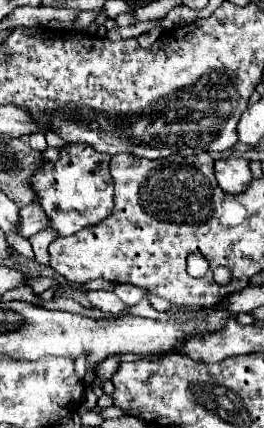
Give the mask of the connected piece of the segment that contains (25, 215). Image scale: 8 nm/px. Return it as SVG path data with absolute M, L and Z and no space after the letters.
M32 202L24 208L20 208L20 230L24 230L24 238L34 236L40 230L46 230L50 226L50 218L46 216L46 212L38 206L38 202Z

